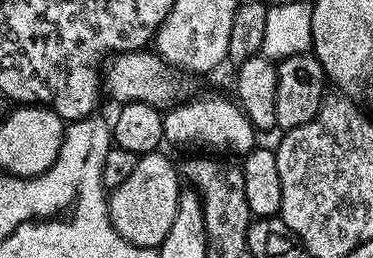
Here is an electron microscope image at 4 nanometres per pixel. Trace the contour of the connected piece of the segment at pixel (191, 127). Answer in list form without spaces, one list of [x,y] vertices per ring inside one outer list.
[[[193,97],[185,100],[179,106],[164,114],[164,136],[167,145],[189,146],[192,152],[203,152],[208,156],[243,156],[257,149],[258,131],[252,122],[244,115],[244,111],[231,97],[228,98],[199,98]]]

